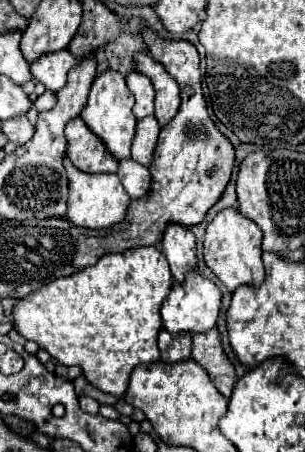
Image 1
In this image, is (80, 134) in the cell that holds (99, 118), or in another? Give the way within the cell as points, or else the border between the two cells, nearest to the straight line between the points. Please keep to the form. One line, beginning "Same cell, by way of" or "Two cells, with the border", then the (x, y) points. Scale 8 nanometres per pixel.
Two cells, with the border (80, 117), (89, 127), (89, 130), (103, 141), (105, 148), (119, 161)

